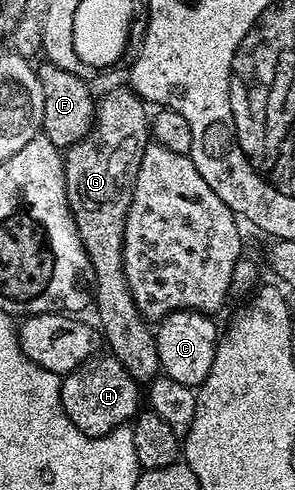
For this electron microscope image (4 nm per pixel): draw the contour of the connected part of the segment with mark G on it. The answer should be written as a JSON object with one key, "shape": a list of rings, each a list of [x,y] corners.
{"shape":[[[124,88],[124,90],[112,90],[104,99],[102,97],[99,99],[92,131],[73,146],[67,147],[63,155],[66,196],[94,271],[94,310],[96,306],[96,314],[100,317],[98,330],[102,335],[103,345],[104,342],[108,345],[107,353],[116,358],[118,364],[122,364],[122,368],[126,368],[126,372],[130,372],[130,376],[138,384],[147,384],[161,373],[158,344],[153,327],[149,319],[138,312],[138,304],[134,304],[134,296],[124,275],[124,221],[130,208],[134,180],[142,164],[142,152],[149,144],[149,107],[134,91]]]}

